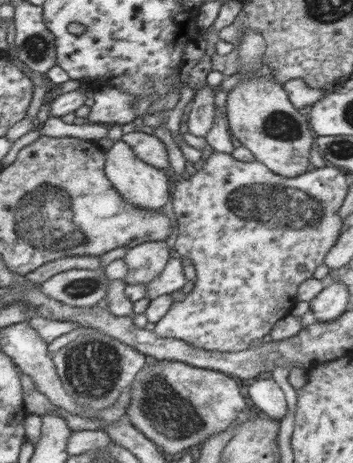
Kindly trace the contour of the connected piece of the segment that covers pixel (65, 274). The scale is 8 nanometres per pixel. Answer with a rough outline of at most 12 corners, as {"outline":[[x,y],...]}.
{"outline":[[70,269],[40,284],[64,304],[92,307],[104,299],[104,271]]}

